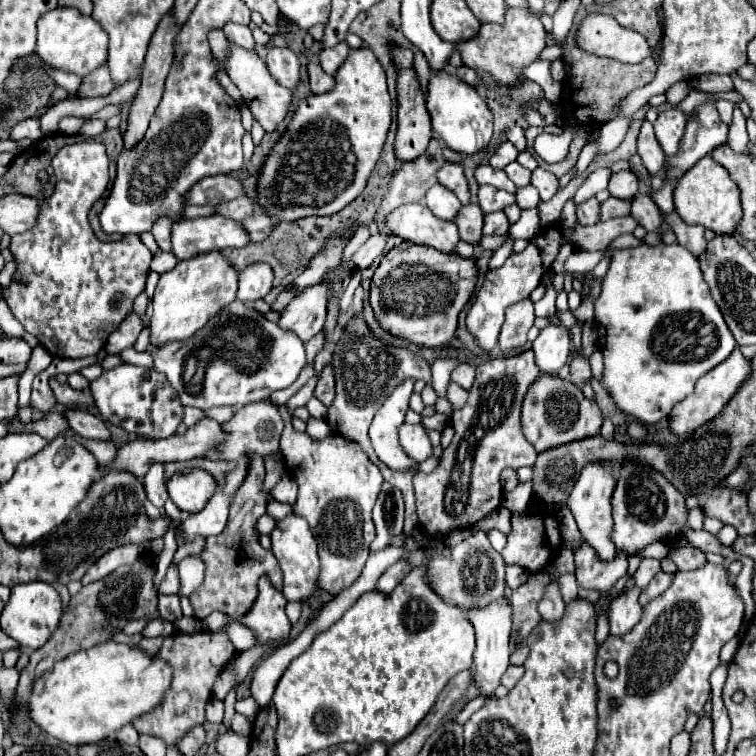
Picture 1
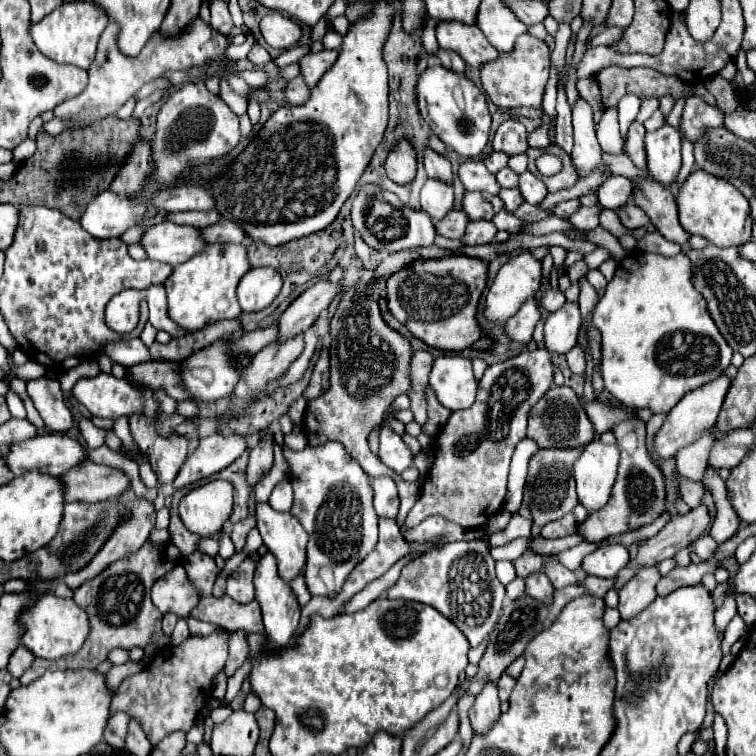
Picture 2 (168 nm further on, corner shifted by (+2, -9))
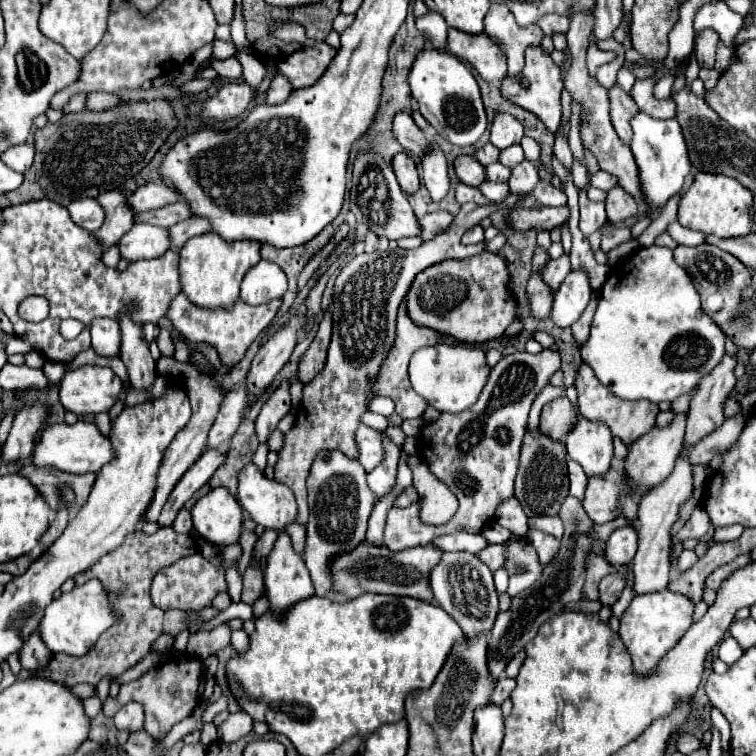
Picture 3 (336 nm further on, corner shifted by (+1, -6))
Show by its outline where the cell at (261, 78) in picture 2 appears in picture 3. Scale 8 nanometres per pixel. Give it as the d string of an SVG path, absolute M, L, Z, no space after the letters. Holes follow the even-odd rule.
M236 57L230 59L210 59L210 67L220 75L220 77L228 77L228 79L238 79L242 77L242 67L238 63Z

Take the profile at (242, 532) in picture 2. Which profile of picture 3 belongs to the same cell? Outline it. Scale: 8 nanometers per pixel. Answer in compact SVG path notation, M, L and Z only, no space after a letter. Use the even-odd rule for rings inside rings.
M237 560L226 569L226 581L232 602L239 602L241 600L243 581L237 569Z

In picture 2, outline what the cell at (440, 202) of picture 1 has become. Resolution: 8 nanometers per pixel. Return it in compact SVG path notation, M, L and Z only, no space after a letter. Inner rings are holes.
M429 178L421 188L421 208L433 218L433 222L443 220L453 210L453 188Z

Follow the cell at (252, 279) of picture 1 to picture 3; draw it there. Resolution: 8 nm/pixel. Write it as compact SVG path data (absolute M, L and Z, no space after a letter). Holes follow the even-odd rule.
M260 259L248 269L240 287L240 299L248 305L268 303L286 293L286 275L276 263Z

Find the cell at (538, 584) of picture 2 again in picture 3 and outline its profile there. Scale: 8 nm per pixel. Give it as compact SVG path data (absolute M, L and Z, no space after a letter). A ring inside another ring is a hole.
M510 535L508 547L506 547L504 569L508 571L508 577L510 577L508 595L514 597L520 591L532 587L532 583L536 583L536 579L540 579L542 565L538 561L536 549L530 543L524 543L516 535Z

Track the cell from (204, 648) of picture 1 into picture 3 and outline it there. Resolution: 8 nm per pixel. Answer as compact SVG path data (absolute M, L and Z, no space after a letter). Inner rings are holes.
M172 657L174 661L166 661L160 667L150 669L148 673L144 673L140 679L130 681L126 685L120 687L120 693L116 699L108 697L104 703L104 715L106 717L114 717L114 713L124 707L130 701L138 701L144 707L144 729L154 737L154 739L164 739L164 735L172 729L172 725L180 723L182 719L186 719L188 715L192 715L192 711L196 709L196 705L200 703L200 695L198 695L198 685L202 679L202 663L194 657Z

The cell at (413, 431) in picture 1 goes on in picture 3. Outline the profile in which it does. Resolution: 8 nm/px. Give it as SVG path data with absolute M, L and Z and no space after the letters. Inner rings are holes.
M360 425L354 433L354 441L358 447L358 461L366 473L370 473L384 455L384 447L380 447L380 433L372 427Z

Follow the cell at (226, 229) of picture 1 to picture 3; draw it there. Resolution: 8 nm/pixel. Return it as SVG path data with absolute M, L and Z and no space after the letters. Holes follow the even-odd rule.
M134 225L120 241L120 257L134 263L140 259L154 259L168 251L168 231L152 225Z

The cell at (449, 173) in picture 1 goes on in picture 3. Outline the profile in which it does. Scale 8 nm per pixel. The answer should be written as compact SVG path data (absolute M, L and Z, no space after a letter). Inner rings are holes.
M400 111L394 115L392 119L392 133L394 133L394 139L406 149L406 151L412 151L414 155L422 155L424 147L428 147L428 139L424 135L424 131L414 123L414 119Z

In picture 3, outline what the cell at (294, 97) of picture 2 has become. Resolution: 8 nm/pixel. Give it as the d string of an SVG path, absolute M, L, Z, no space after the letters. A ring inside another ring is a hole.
M278 73L278 75L272 79L270 89L266 91L266 103L270 103L270 105L284 103L290 93L292 93L292 85L288 83L288 79L284 79L284 77Z

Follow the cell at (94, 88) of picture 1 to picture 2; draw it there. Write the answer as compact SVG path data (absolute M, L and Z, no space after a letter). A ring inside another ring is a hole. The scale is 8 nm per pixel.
M197 18L195 22L191 22L189 30L183 30L181 36L177 38L163 38L159 32L153 34L153 38L147 42L147 46L143 48L139 58L127 58L123 54L119 54L117 46L115 46L115 26L109 24L105 28L105 32L101 34L99 46L97 46L97 56L89 68L89 84L87 88L75 96L69 98L65 102L61 102L59 106L55 106L53 114L57 118L63 118L69 122L69 130L77 130L83 126L91 126L93 122L99 122L111 114L115 114L143 84L159 78L163 72L167 70L191 70L191 68L203 68L201 78L219 78L219 80L227 80L231 90L247 100L257 100L259 106L269 102L269 90L267 88L253 88L249 86L243 78L239 70L233 70L231 66L235 62L231 62L229 58L225 58L229 40L227 36L219 34L217 30L213 30L211 26L203 24L201 18Z

